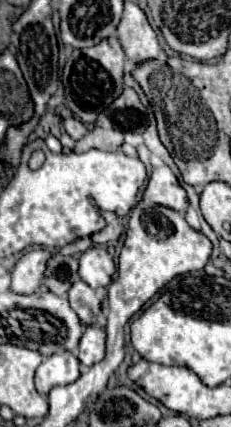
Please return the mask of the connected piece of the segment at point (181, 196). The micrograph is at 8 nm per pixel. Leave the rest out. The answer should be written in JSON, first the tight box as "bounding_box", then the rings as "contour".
{"bounding_box":[144,164,188,212],"contour":[[[166,164],[152,170],[144,196],[150,198],[154,204],[160,204],[160,206],[166,206],[178,212],[184,212],[188,206],[184,188],[178,184],[178,178]]]}

